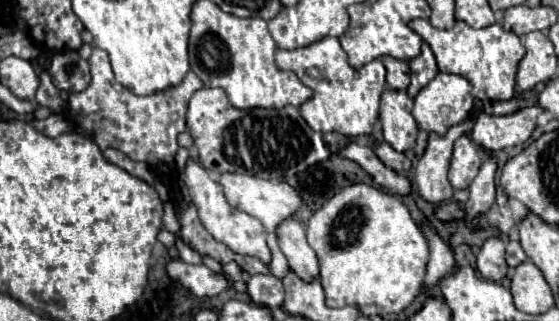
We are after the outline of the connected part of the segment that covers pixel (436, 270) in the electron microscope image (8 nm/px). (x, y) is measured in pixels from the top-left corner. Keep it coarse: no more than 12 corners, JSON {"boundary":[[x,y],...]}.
{"boundary":[[426,226],[430,260],[424,284],[434,286],[456,268],[452,250]]}

